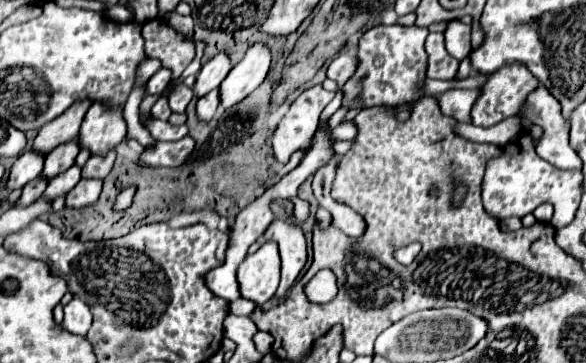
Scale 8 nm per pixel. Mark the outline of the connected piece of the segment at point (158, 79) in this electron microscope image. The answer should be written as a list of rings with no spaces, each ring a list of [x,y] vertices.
[[[160,69],[146,83],[146,93],[148,95],[160,95],[168,87],[168,83],[170,83],[170,71],[168,69]]]

